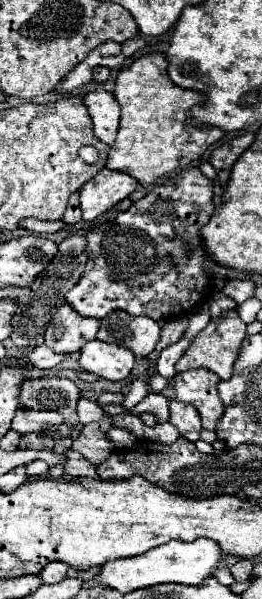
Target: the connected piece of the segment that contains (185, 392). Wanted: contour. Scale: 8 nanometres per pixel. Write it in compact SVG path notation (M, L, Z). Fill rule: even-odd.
M186 370L174 376L174 392L176 398L182 402L190 402L196 406L202 428L214 430L218 420L224 414L222 400L216 392L216 384L220 378L210 370Z

